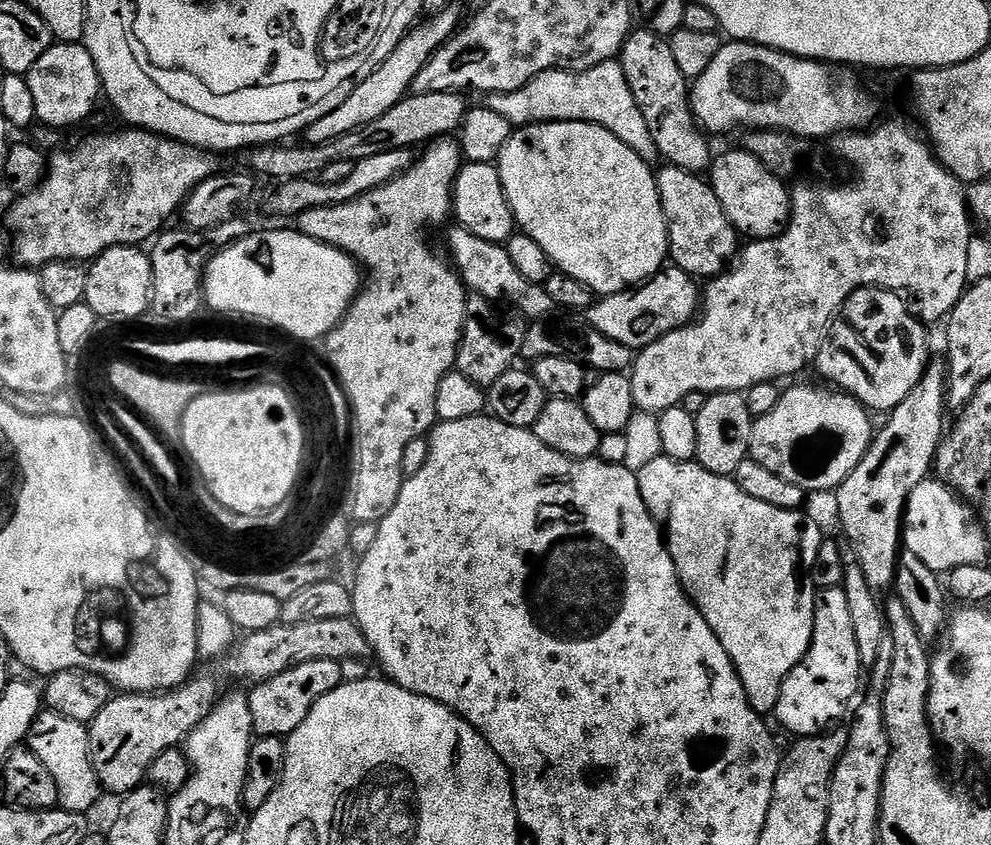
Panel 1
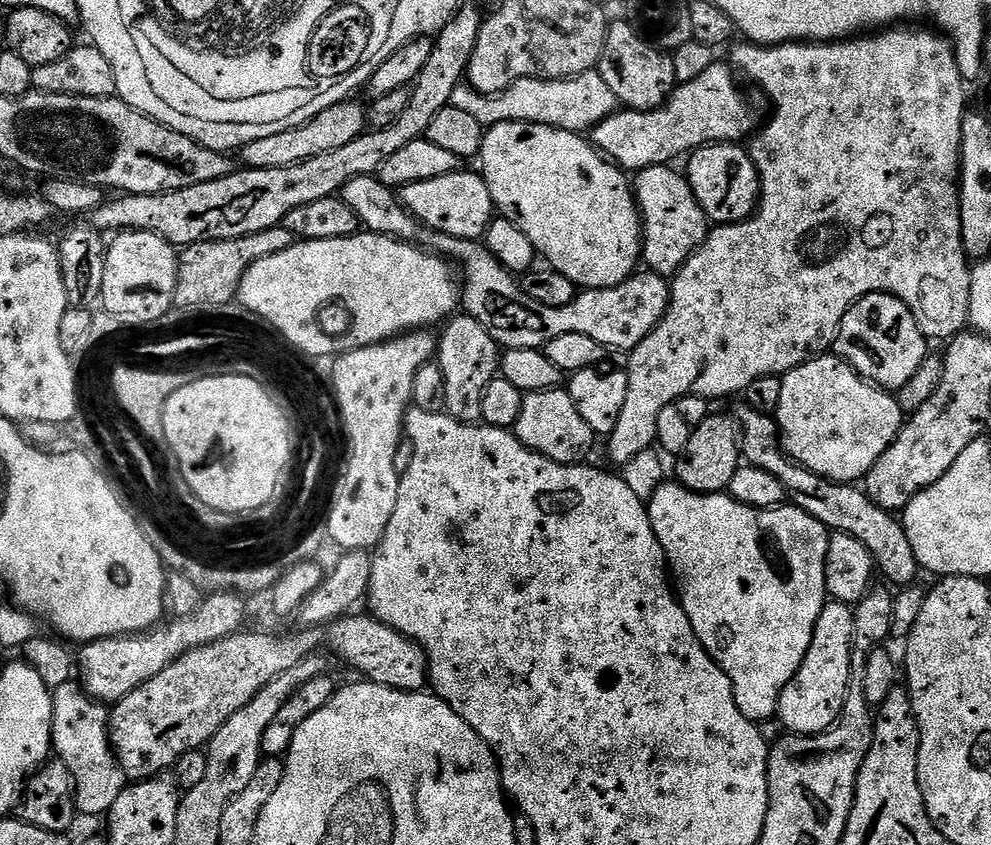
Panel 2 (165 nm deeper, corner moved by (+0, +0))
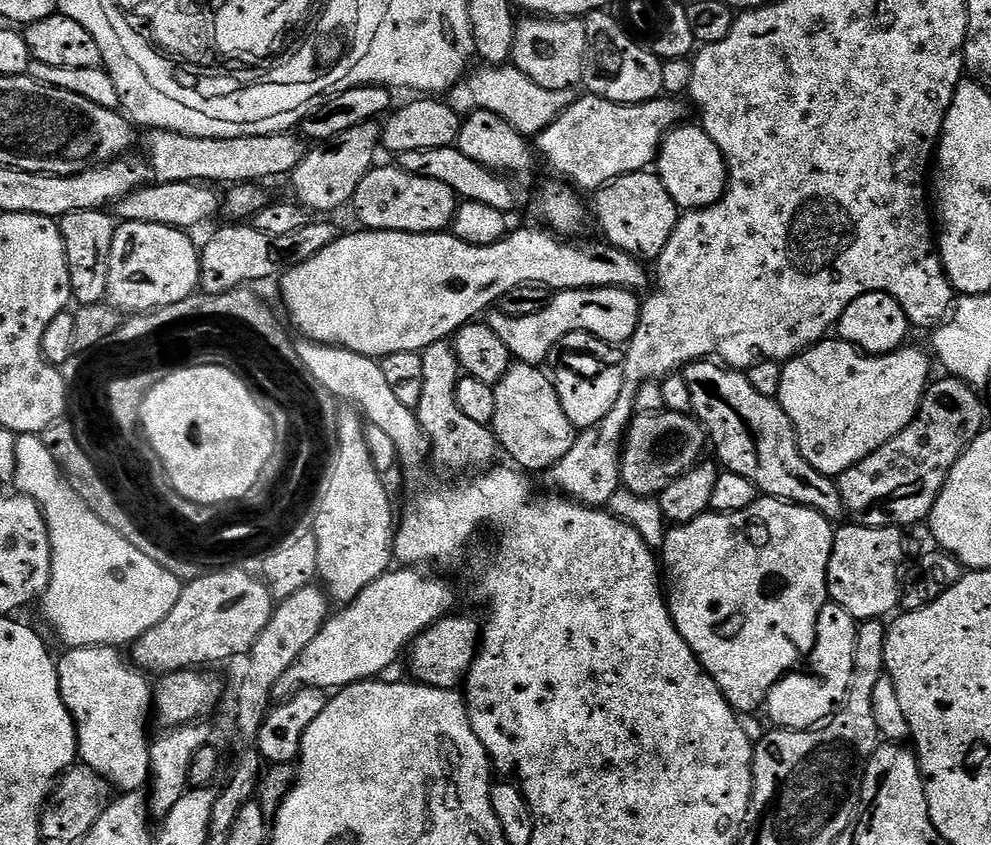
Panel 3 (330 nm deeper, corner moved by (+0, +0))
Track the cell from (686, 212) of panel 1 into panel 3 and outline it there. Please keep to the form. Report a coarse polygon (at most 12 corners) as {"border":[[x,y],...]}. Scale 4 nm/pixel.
{"border":[[652,170],[595,189],[594,224],[641,262],[682,215]]}

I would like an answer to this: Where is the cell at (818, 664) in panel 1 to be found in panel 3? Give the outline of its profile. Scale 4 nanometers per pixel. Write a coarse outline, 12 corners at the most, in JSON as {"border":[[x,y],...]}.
{"border":[[818,614],[812,672],[779,680],[766,701],[780,730],[811,730],[848,700],[858,622]]}

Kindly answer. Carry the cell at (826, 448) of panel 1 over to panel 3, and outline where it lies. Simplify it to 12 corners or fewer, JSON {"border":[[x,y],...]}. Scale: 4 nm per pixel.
{"border":[[825,338],[782,367],[778,403],[824,476],[920,412],[929,353]]}

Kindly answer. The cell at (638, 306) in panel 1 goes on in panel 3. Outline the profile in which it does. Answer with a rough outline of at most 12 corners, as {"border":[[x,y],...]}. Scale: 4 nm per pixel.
{"border":[[626,288],[556,292],[543,312],[486,323],[521,364],[543,365],[566,334],[613,346],[638,330]]}

